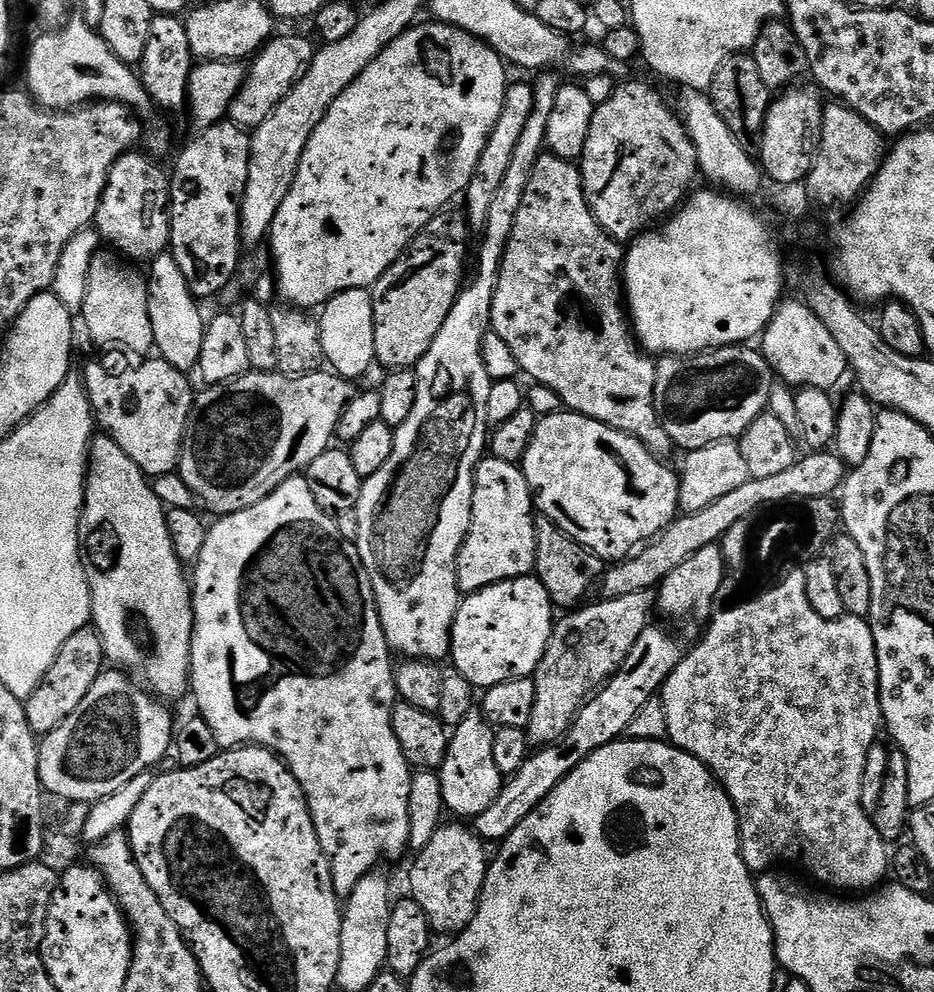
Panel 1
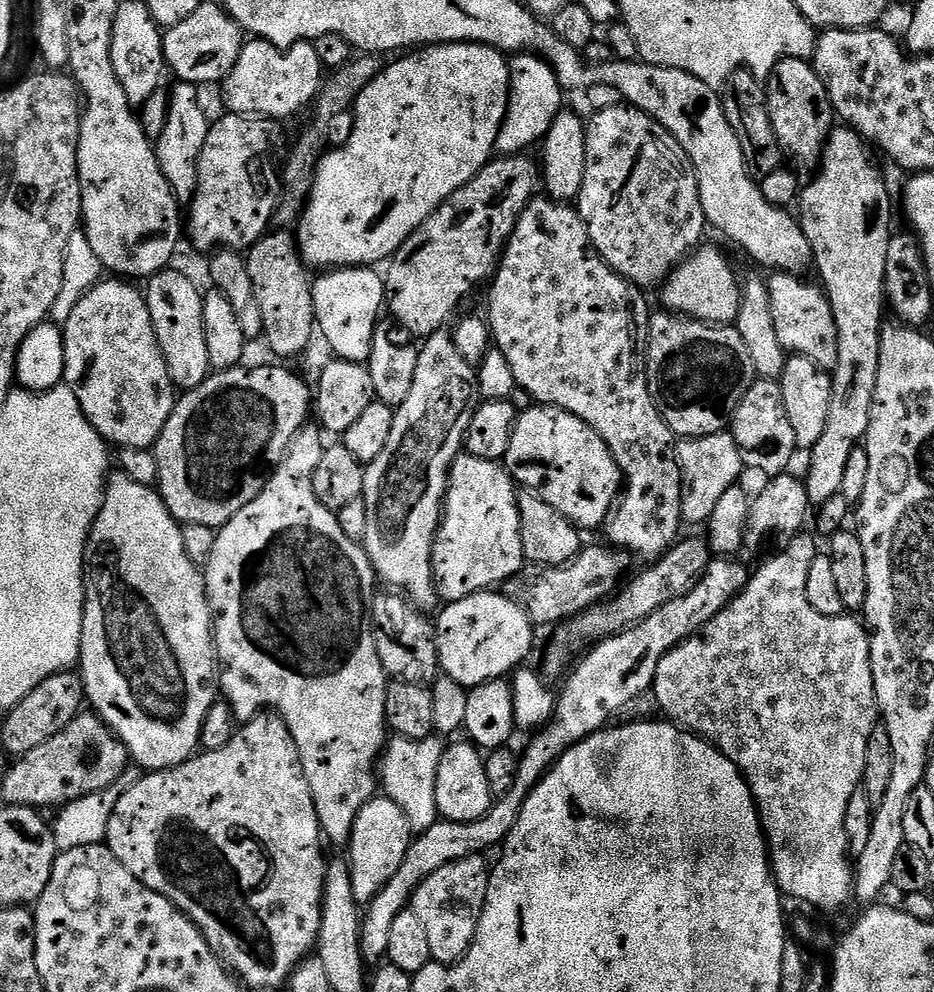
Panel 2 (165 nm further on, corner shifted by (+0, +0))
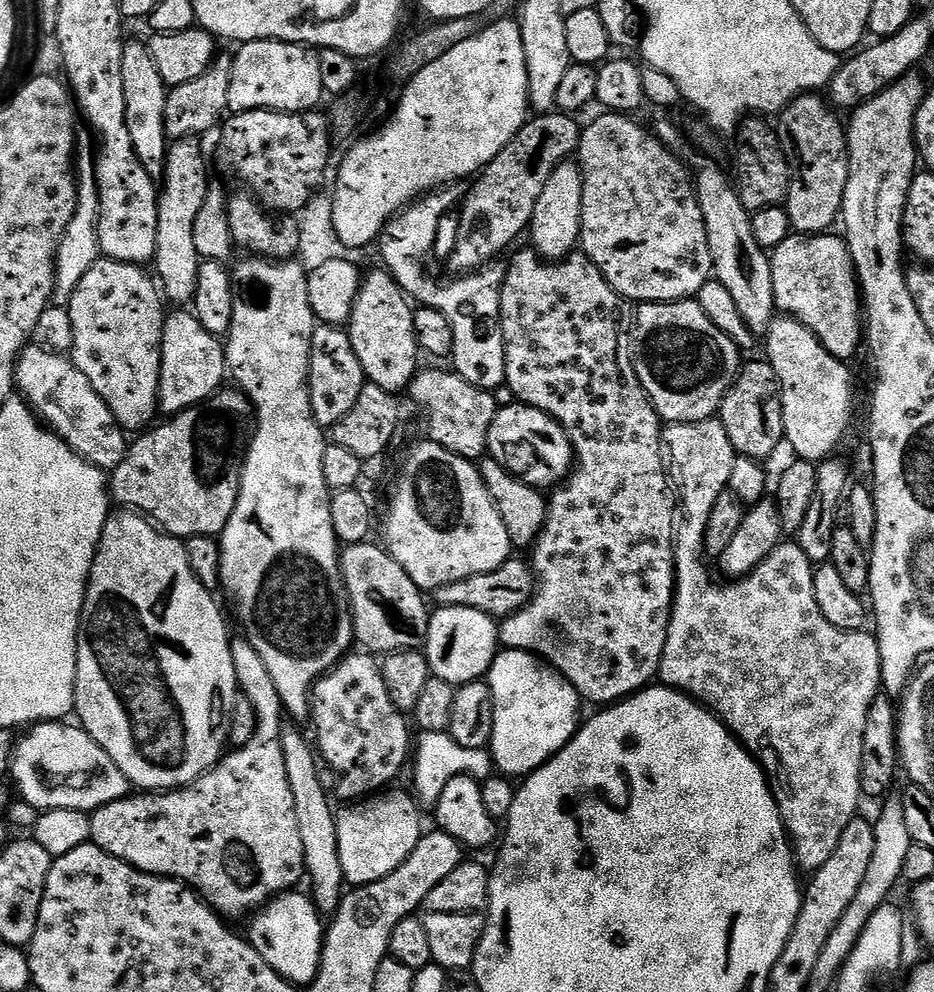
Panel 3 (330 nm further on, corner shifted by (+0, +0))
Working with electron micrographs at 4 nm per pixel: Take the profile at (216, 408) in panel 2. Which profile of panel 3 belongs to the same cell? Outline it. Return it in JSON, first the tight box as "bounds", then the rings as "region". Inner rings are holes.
{"bounds":[110,387,254,537],"region":[[[235,387],[227,388],[213,393],[208,400],[193,408],[165,419],[165,424],[157,423],[129,443],[128,453],[118,467],[110,472],[110,496],[115,503],[116,500],[120,503],[117,505],[143,514],[170,536],[219,537],[226,522],[230,522],[230,514],[234,514],[234,506],[238,502],[240,470],[244,466],[246,441],[250,436],[250,421],[254,416],[248,397]]]}

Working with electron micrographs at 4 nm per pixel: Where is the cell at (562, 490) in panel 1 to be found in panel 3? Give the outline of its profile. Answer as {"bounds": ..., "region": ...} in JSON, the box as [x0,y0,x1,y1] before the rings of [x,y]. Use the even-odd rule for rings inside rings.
{"bounds":[487,402,574,490],"region":[[[519,402],[497,408],[488,430],[487,455],[492,458],[501,456],[510,474],[541,490],[555,489],[574,468],[572,444],[562,425],[542,410]]]}

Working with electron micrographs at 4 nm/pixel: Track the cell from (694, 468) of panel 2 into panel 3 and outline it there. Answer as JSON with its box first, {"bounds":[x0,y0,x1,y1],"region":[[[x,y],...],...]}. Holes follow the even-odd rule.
{"bounds":[658,419,881,873],"region":[[[719,419],[703,420],[702,422],[682,422],[681,424],[668,424],[662,432],[662,444],[666,449],[667,459],[670,461],[670,476],[680,487],[678,500],[682,505],[682,519],[677,523],[674,543],[674,558],[676,559],[676,591],[672,605],[672,618],[668,621],[668,633],[666,634],[666,646],[662,654],[662,662],[658,673],[659,679],[667,687],[676,688],[679,692],[687,692],[693,700],[699,700],[706,708],[712,709],[716,717],[732,731],[732,735],[747,748],[748,753],[760,763],[764,769],[764,775],[768,777],[768,784],[772,787],[772,796],[776,799],[776,805],[780,811],[780,817],[784,828],[788,832],[788,839],[792,842],[794,859],[805,873],[817,872],[834,854],[834,846],[838,846],[838,838],[842,838],[842,830],[846,830],[846,822],[850,822],[858,814],[856,808],[862,801],[860,790],[860,767],[862,766],[862,734],[866,728],[866,718],[872,705],[872,700],[881,691],[880,682],[880,655],[878,654],[878,642],[875,635],[868,630],[842,630],[838,626],[830,626],[826,618],[822,618],[822,610],[818,610],[818,602],[814,598],[814,582],[812,574],[814,565],[808,560],[799,543],[782,542],[768,555],[763,564],[759,564],[749,576],[733,579],[728,584],[715,584],[708,573],[709,561],[706,559],[706,537],[708,535],[708,519],[710,510],[714,510],[714,502],[718,494],[726,491],[730,482],[730,473],[733,470],[737,453],[726,438],[726,430],[720,425]]]}

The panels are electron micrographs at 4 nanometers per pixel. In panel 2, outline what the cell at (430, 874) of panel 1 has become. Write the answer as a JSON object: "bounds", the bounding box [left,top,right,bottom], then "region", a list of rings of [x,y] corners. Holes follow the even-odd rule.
{"bounds":[410,855,490,965],"region":[[[483,855],[467,856],[442,866],[442,870],[434,870],[434,874],[423,880],[412,896],[410,910],[418,914],[418,919],[426,929],[430,954],[437,965],[457,964],[474,942],[488,893],[490,864],[484,859]]]}

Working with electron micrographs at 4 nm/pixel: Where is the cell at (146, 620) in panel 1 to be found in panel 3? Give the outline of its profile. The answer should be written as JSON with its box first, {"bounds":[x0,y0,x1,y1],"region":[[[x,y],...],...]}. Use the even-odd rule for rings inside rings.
{"bounds":[75,510,238,792],"region":[[[116,510],[109,515],[106,526],[102,530],[102,538],[96,547],[96,557],[92,563],[92,569],[88,575],[88,589],[84,595],[84,605],[82,606],[82,614],[80,615],[80,629],[76,635],[76,706],[75,715],[80,715],[79,723],[84,731],[94,738],[94,742],[98,742],[98,746],[102,746],[102,750],[106,750],[106,754],[110,754],[110,758],[114,758],[114,762],[118,766],[118,770],[122,770],[122,774],[127,778],[129,785],[138,787],[140,790],[148,792],[167,792],[173,788],[185,788],[187,784],[193,784],[199,776],[203,776],[206,772],[211,772],[221,756],[225,755],[226,745],[228,744],[228,710],[232,707],[232,700],[238,691],[236,679],[234,678],[234,658],[232,657],[232,640],[228,636],[228,624],[224,621],[224,616],[220,613],[220,608],[216,605],[213,593],[206,587],[202,586],[202,582],[198,582],[198,578],[194,574],[194,570],[188,561],[188,549],[183,539],[168,535],[167,532],[161,530],[151,520],[145,518],[141,513],[135,510]]]}

